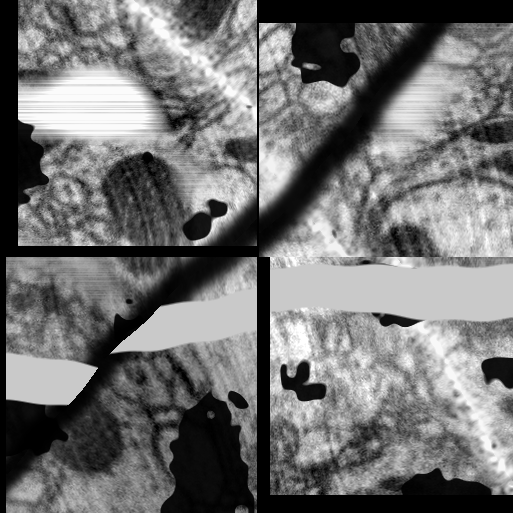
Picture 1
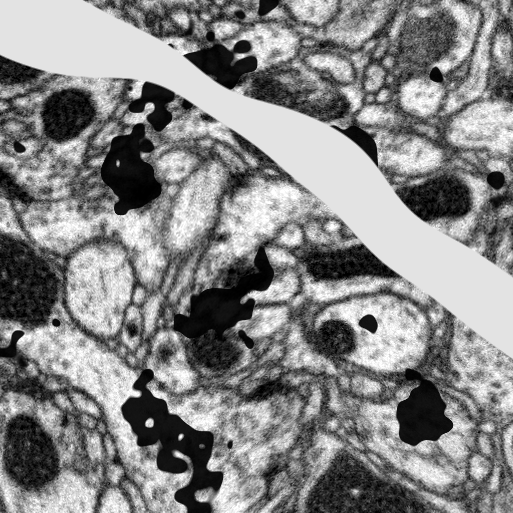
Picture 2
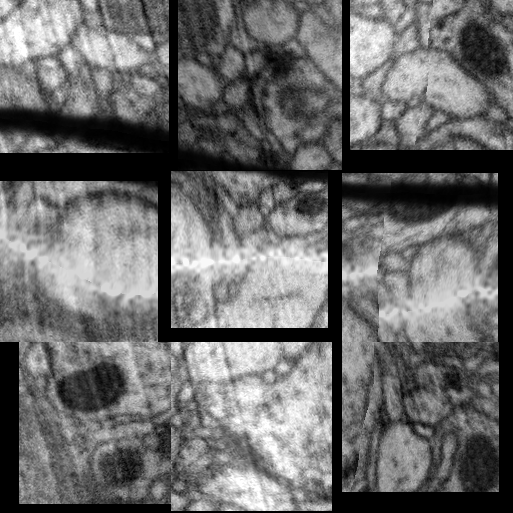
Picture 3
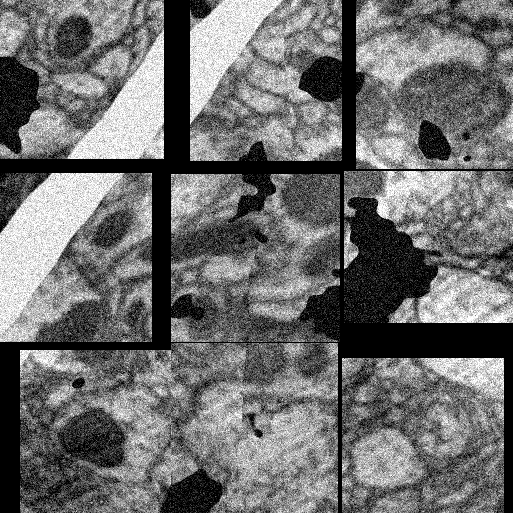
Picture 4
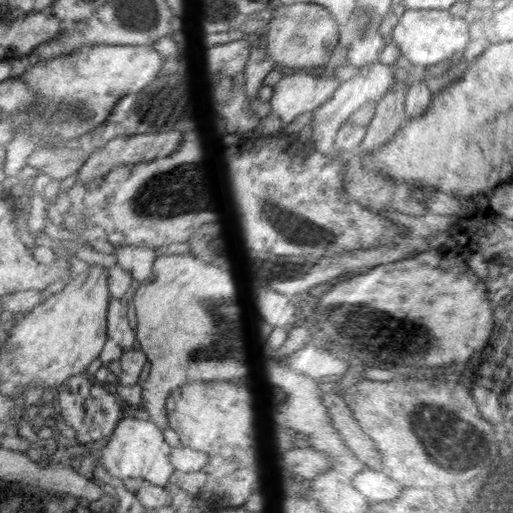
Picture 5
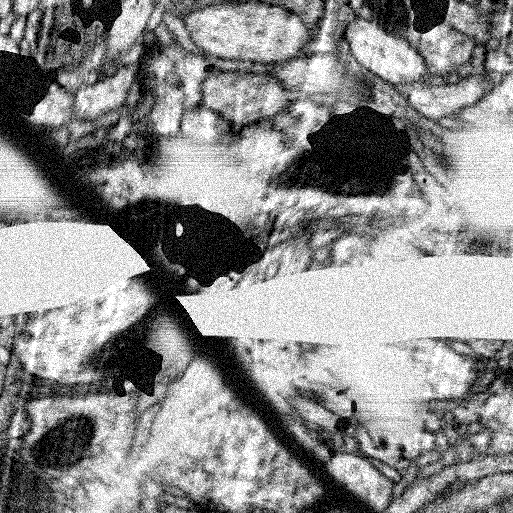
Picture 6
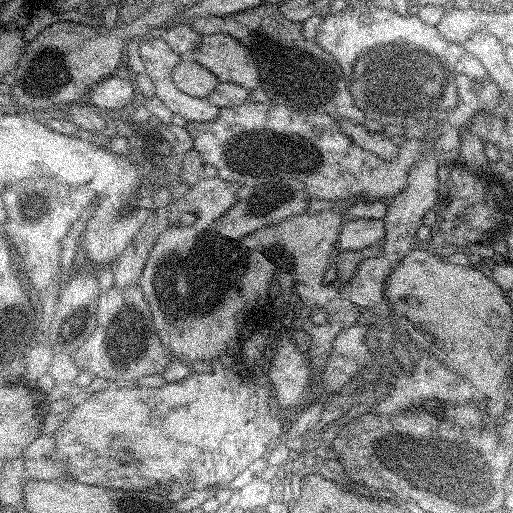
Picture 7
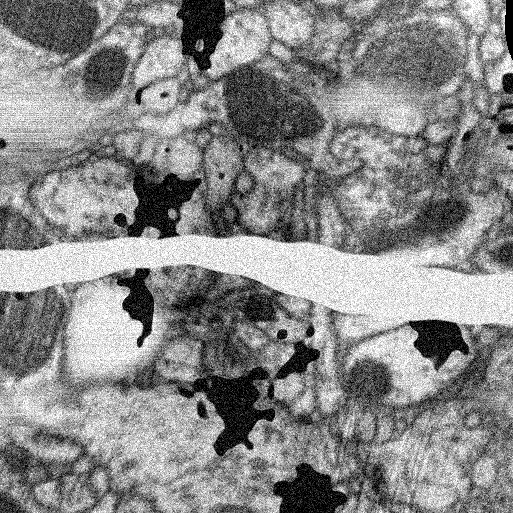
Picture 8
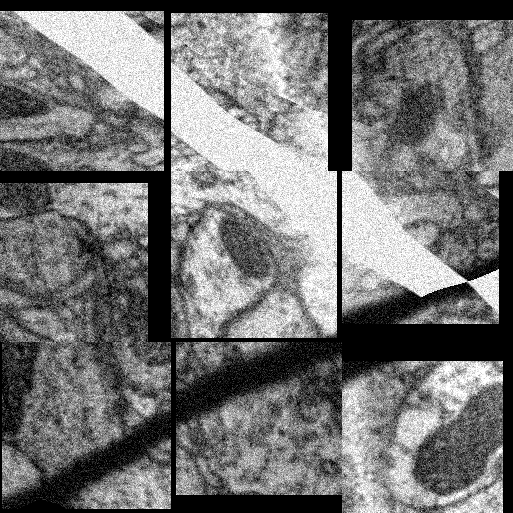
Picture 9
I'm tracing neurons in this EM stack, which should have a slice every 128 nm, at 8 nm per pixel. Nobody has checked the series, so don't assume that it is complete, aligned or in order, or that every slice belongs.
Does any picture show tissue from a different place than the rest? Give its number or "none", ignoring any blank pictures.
9

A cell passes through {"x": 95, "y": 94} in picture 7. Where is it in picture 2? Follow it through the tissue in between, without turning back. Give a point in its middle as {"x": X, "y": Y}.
{"x": 423, "y": 96}

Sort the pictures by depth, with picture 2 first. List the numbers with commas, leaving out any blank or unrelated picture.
2, 8, 1, 3, 6, 5, 4, 7

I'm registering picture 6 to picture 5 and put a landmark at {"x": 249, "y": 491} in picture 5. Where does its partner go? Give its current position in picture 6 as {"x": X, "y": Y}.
{"x": 276, "y": 508}

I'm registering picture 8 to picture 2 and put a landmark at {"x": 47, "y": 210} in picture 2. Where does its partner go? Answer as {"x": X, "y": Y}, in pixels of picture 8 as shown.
{"x": 55, "y": 181}

